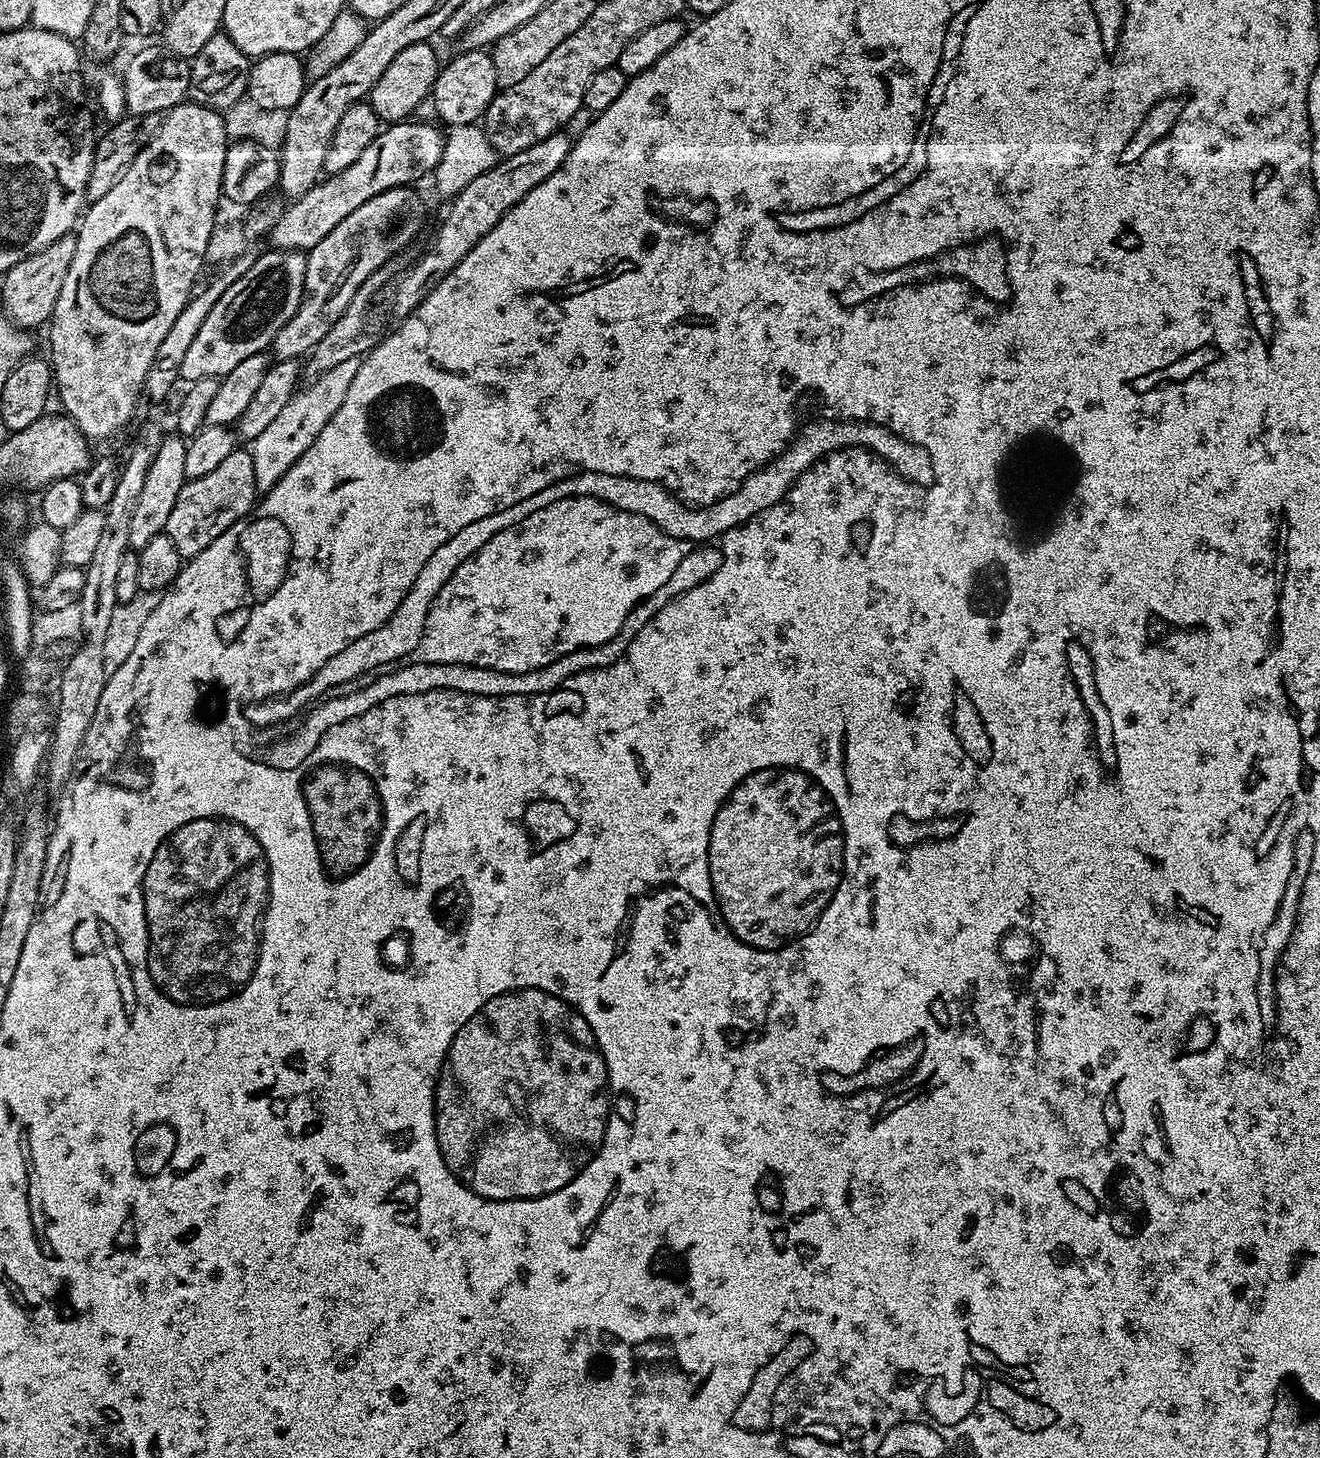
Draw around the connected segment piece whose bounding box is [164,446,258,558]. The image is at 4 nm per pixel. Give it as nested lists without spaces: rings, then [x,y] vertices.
[[[237,446],[215,470],[210,470],[210,474],[202,474],[202,478],[194,478],[182,486],[164,531],[181,558],[191,558],[202,554],[214,538],[226,534],[234,522],[253,511],[257,500],[254,458],[247,447]]]

